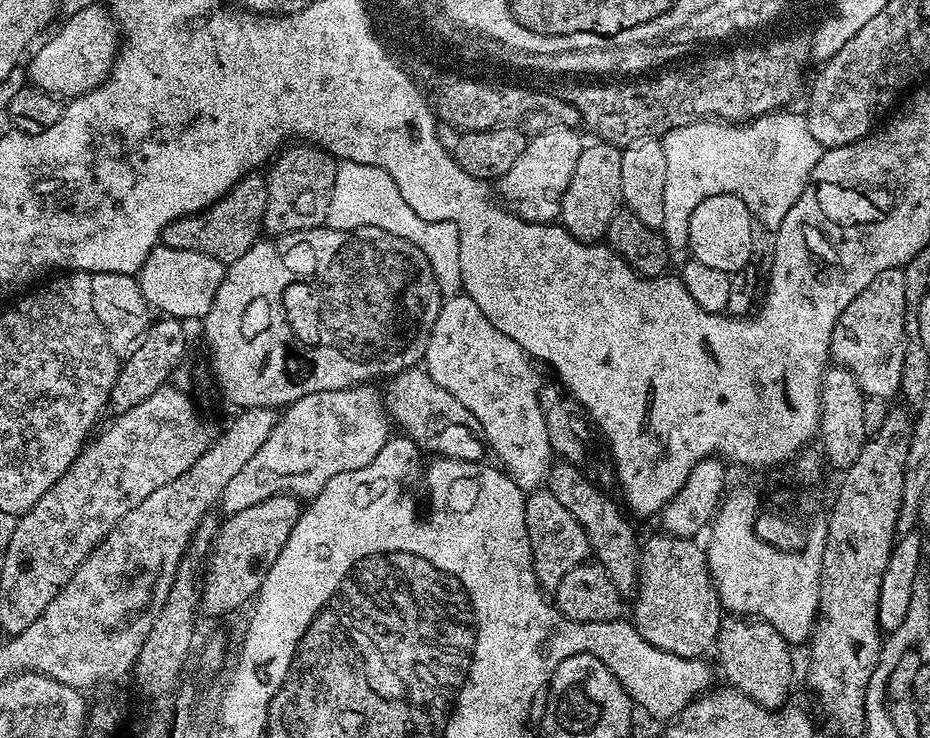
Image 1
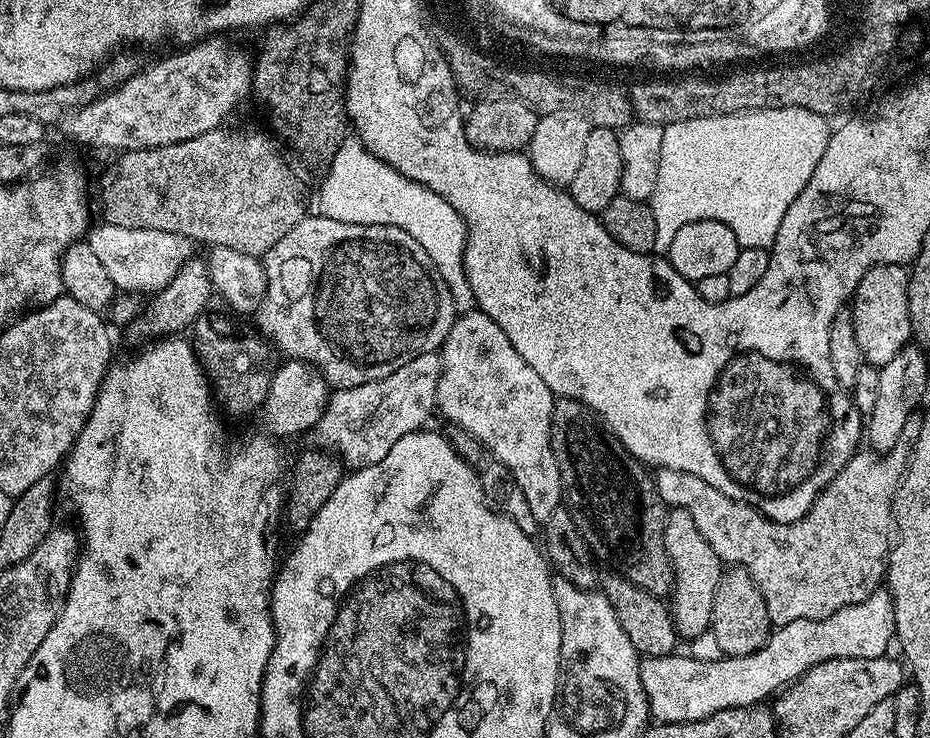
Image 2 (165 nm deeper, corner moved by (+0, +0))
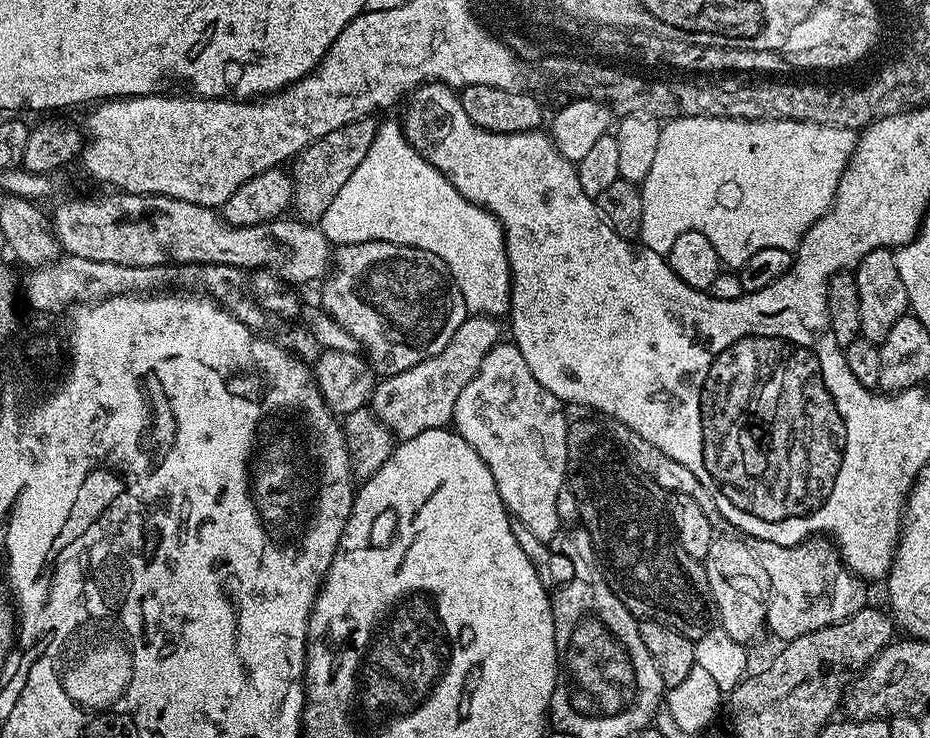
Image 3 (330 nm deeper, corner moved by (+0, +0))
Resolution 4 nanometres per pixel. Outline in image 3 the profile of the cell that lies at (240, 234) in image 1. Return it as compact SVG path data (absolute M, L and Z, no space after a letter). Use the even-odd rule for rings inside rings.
M365 118L338 126L338 130L330 130L330 134L326 134L321 140L315 140L295 157L290 168L292 208L300 211L297 212L299 219L319 222L324 217L326 206L330 206L330 202L334 202L334 194L338 194L338 190L346 186L346 178L354 174L358 162L362 162L366 150L370 148L370 142L376 137L378 124L374 121L375 119Z

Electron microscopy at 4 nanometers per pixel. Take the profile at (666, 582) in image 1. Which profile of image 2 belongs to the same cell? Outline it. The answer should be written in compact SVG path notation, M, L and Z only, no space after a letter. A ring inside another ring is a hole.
M673 508L664 517L664 545L668 551L668 557L672 563L672 590L670 593L670 611L672 621L676 624L677 633L684 636L700 636L709 631L712 623L712 611L714 610L714 594L718 594L718 582L722 575L722 562L714 550L710 550L710 542L702 538L694 518L690 518L689 512L681 508Z

